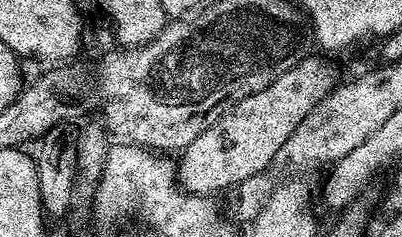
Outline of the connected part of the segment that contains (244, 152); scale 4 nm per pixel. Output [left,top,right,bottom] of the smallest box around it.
[177,57,336,196]

